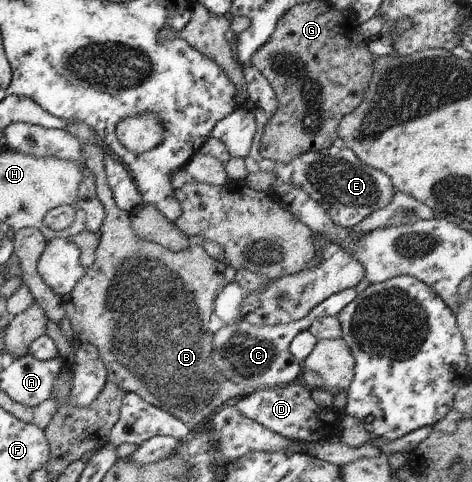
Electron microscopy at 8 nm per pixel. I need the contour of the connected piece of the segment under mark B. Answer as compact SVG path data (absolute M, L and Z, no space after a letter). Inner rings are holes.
M98 141L84 145L85 163L96 176L105 219L95 250L96 259L65 297L65 314L71 320L76 340L84 342L78 337L86 336L88 342L92 342L100 352L108 381L116 383L126 394L138 393L146 402L193 426L249 392L248 388L234 384L216 372L210 360L210 352L214 350L212 316L216 316L216 299L219 298L220 288L224 288L224 280L228 280L228 276L224 275L225 264L212 260L202 246L172 252L151 239L136 236L133 228L130 228L128 212L115 202L114 190L107 179L107 166L103 161L104 151L105 148Z

